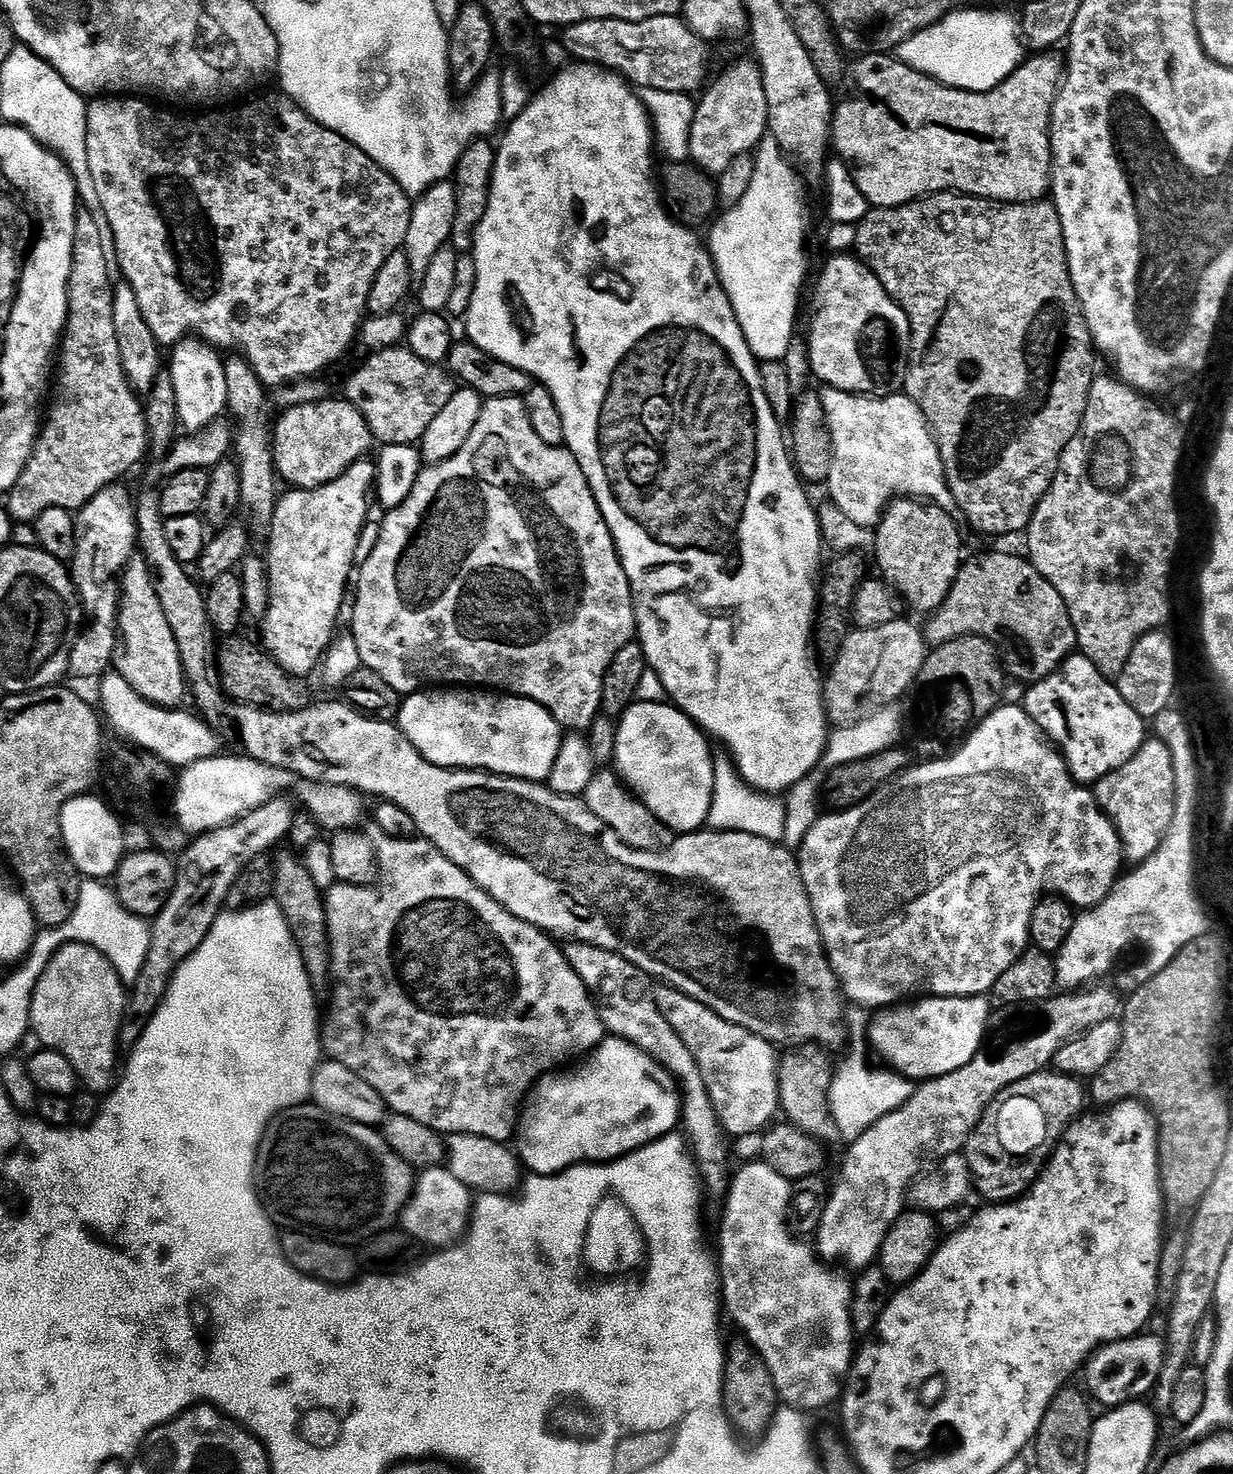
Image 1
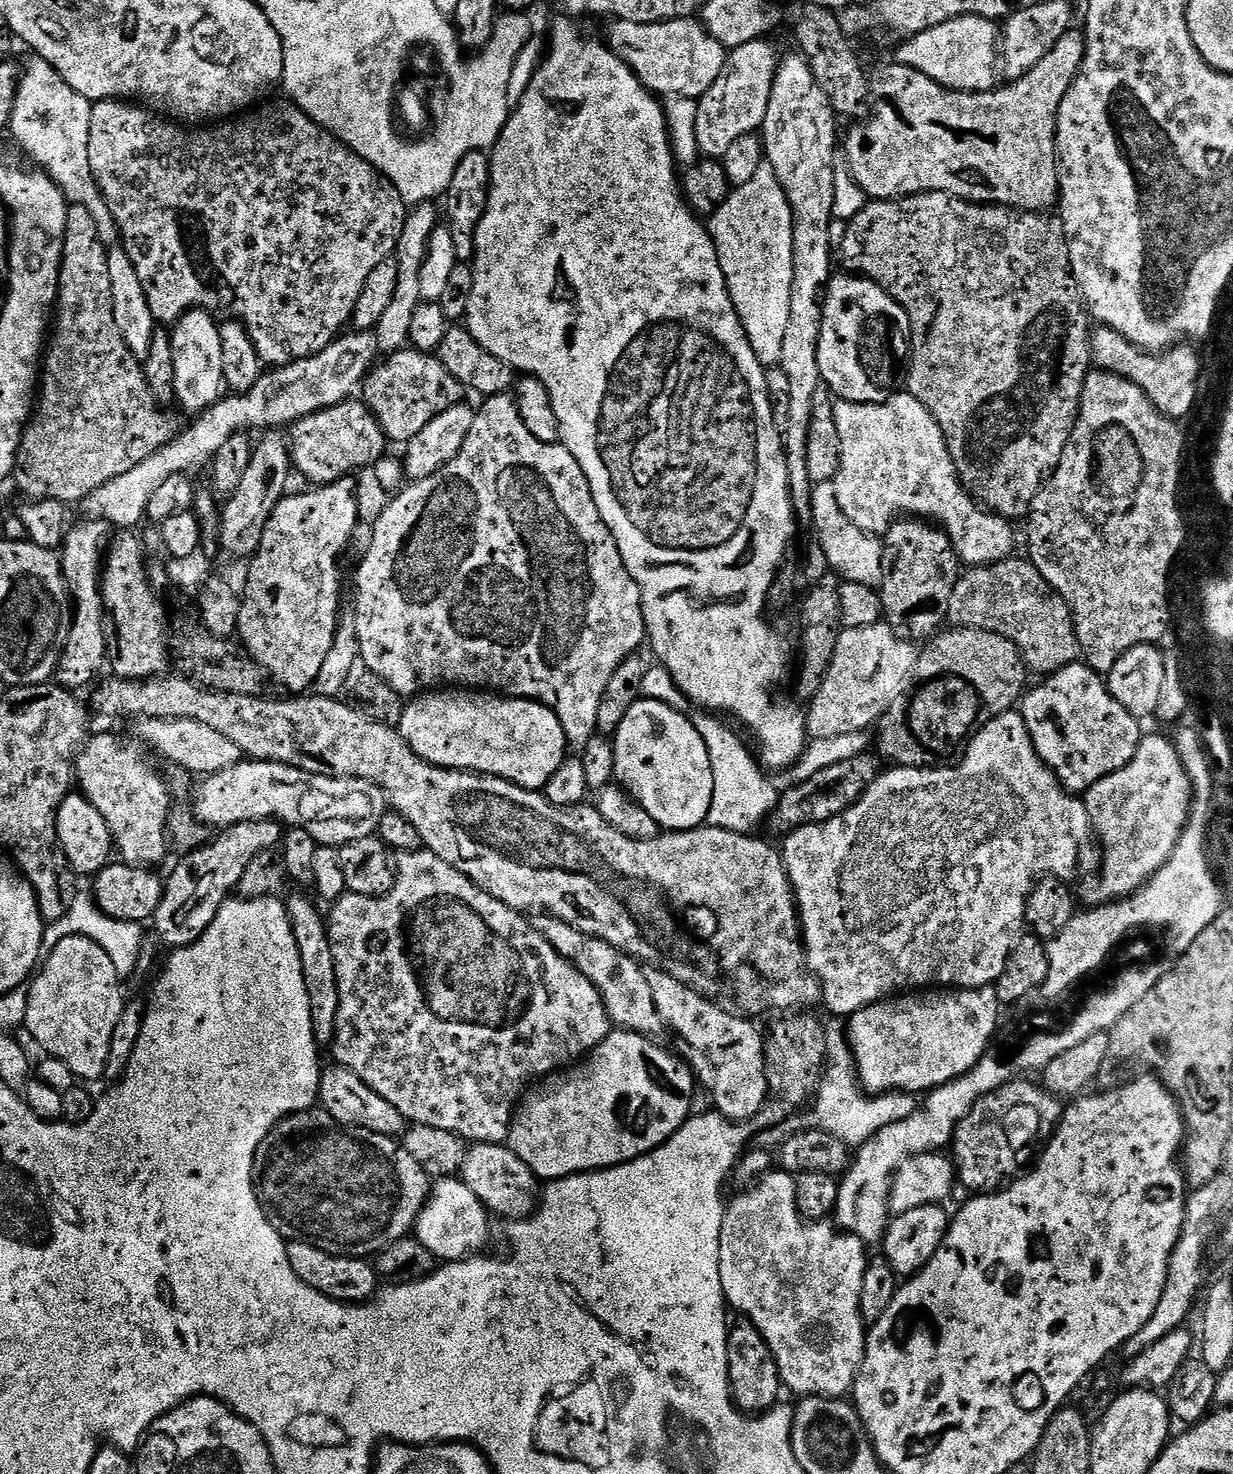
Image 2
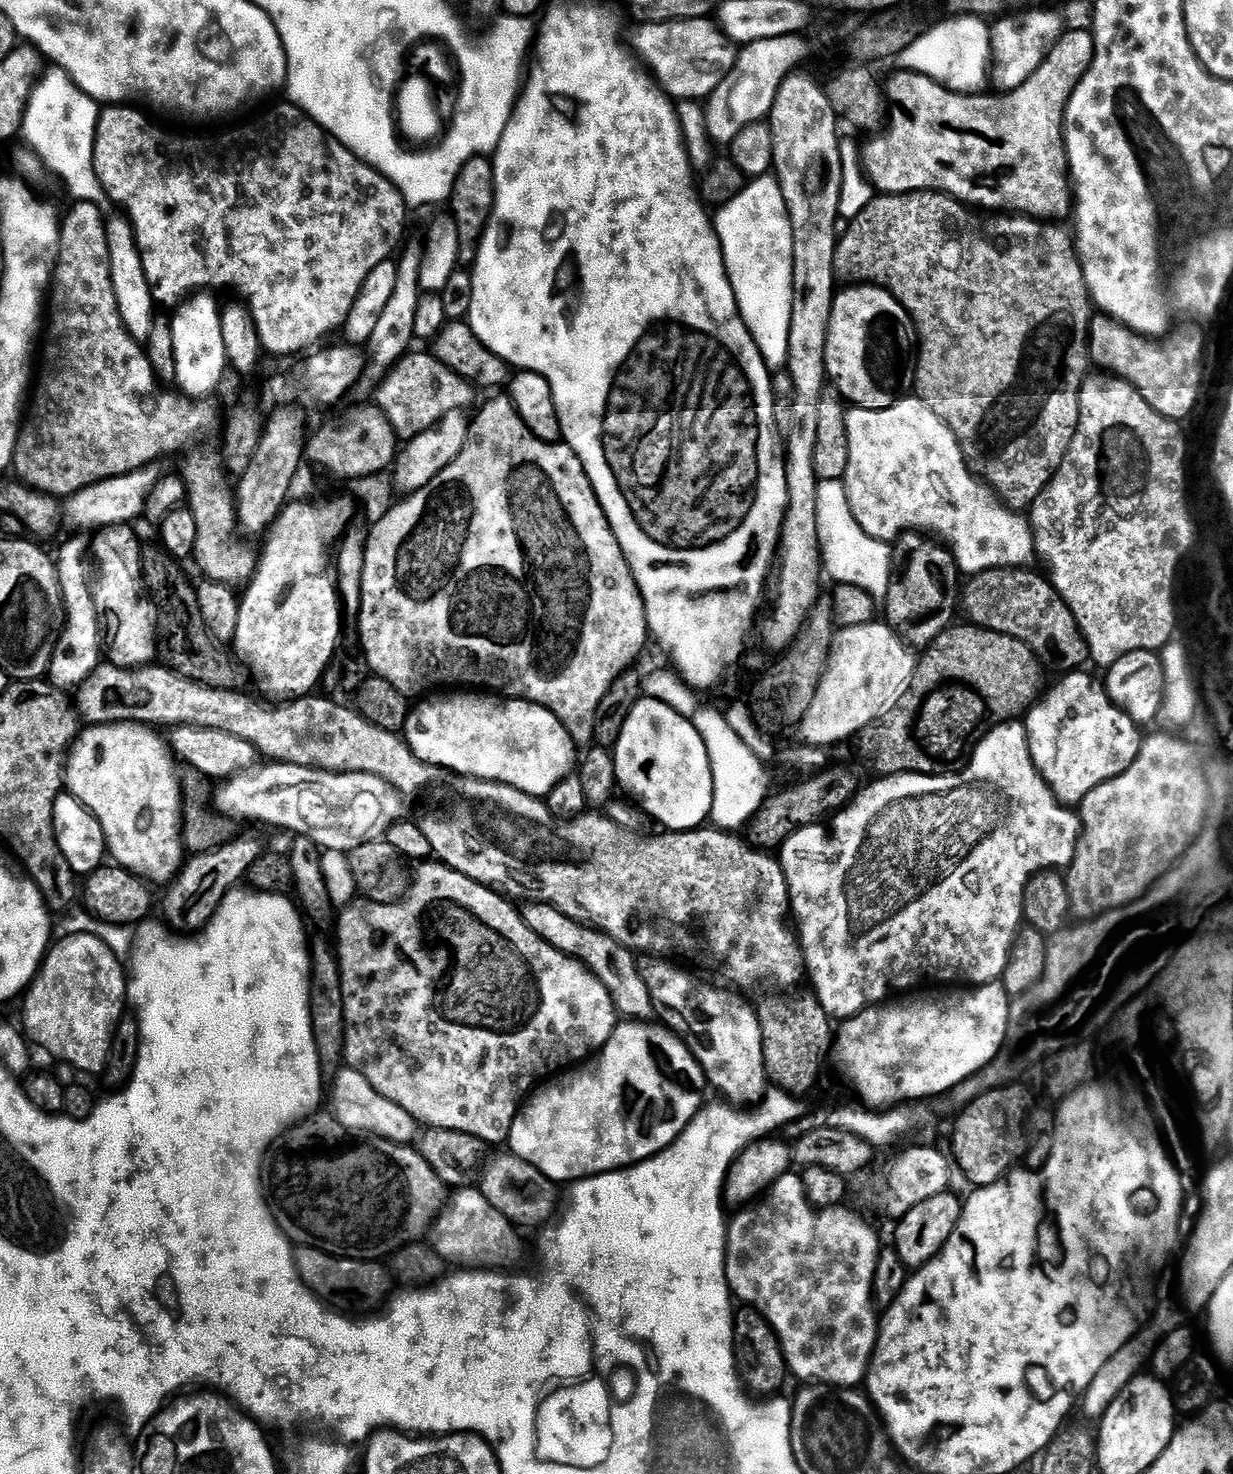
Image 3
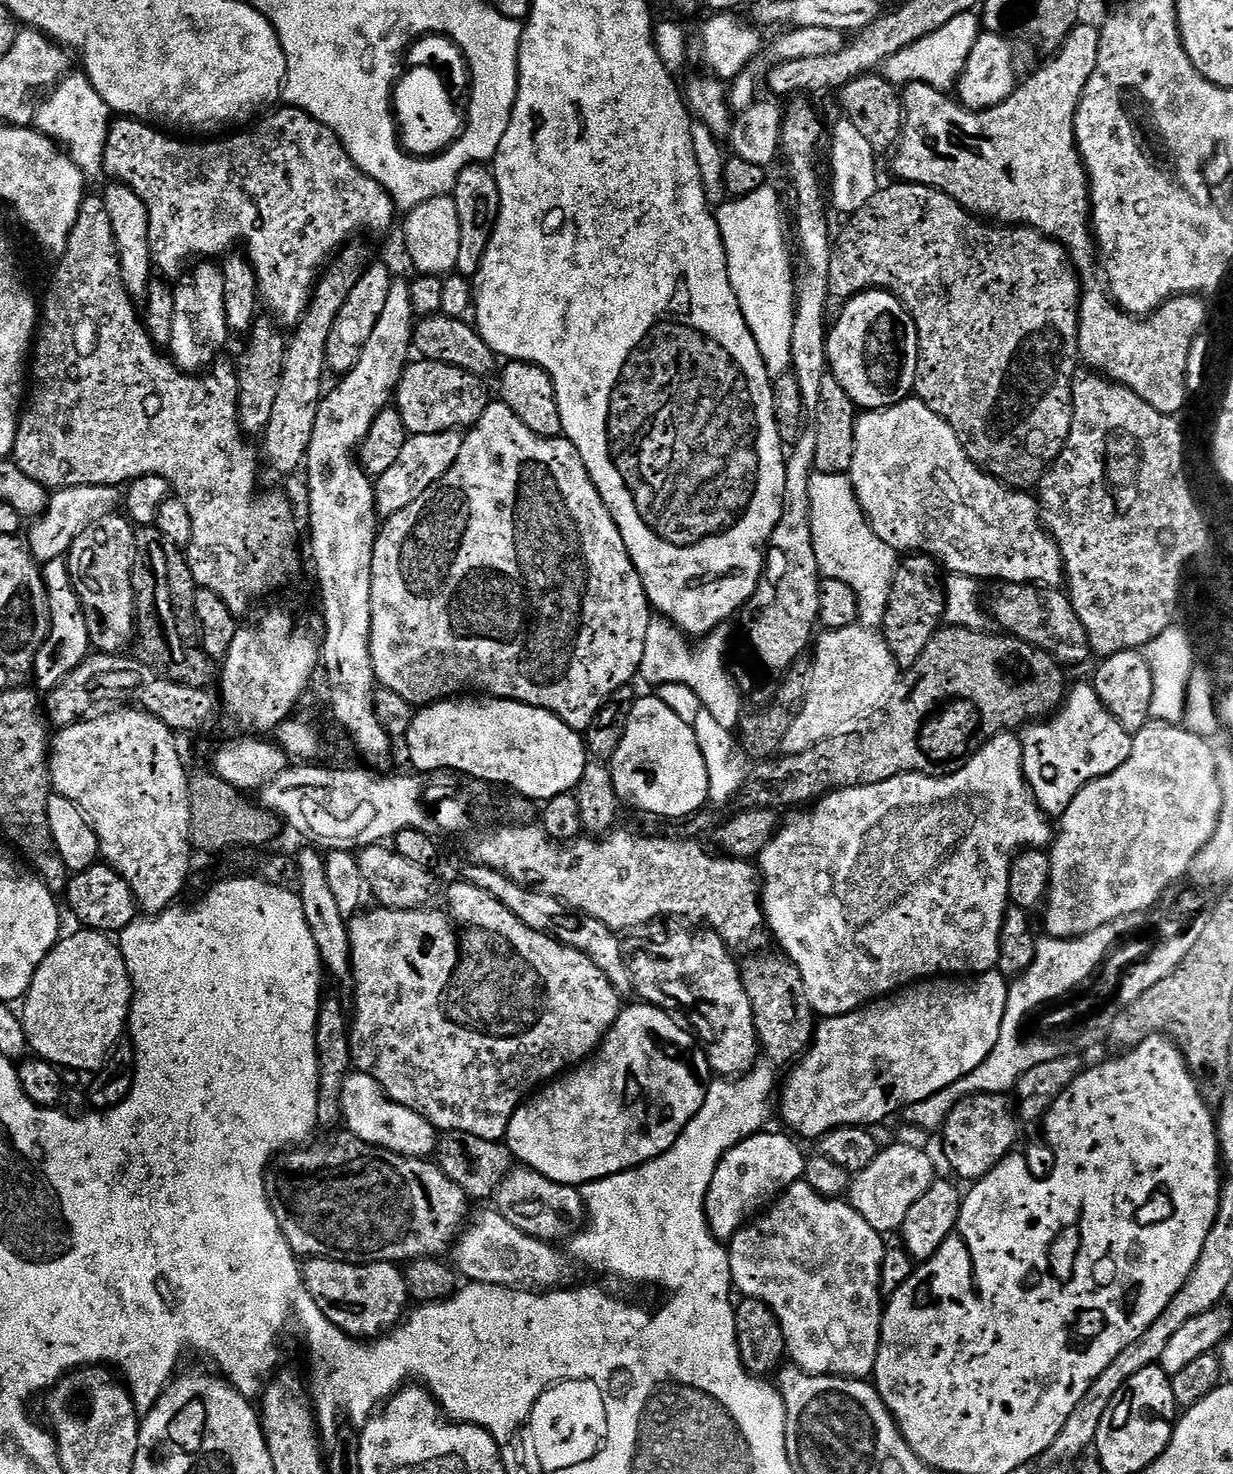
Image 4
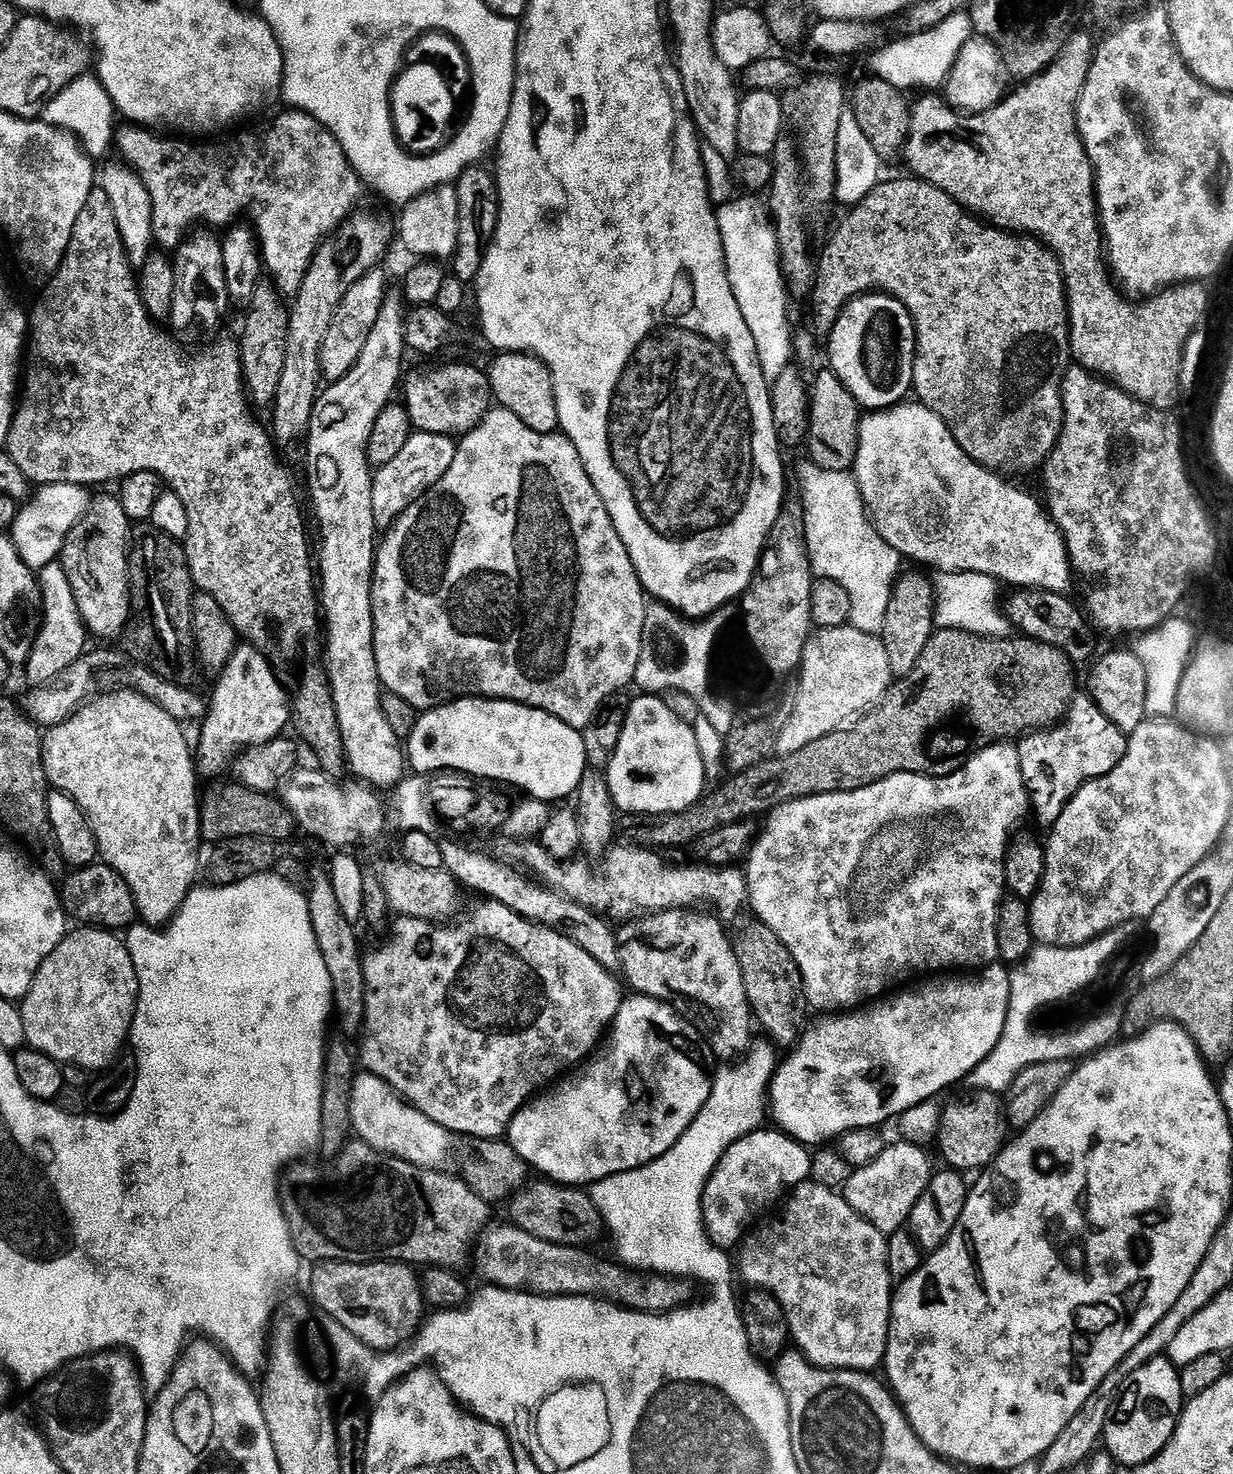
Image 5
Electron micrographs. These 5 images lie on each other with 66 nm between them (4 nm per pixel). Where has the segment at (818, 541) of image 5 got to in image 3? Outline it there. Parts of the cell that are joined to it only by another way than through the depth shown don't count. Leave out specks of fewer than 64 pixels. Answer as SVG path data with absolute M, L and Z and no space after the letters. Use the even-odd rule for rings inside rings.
M821 480L818 492L818 538L823 571L836 584L858 586L869 601L882 602L890 590L892 577L891 543L875 540L858 526L858 518L850 510L850 498L846 498L843 480Z

